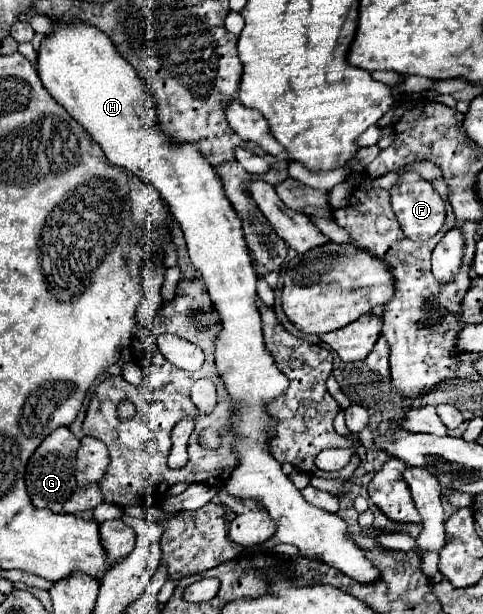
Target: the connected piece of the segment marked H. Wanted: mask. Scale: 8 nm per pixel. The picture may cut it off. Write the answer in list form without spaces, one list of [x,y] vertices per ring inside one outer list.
[[[51,20],[51,24],[53,30],[43,38],[37,56],[37,72],[43,86],[93,136],[111,164],[131,170],[143,182],[151,184],[169,204],[187,240],[195,274],[203,280],[221,318],[213,356],[217,374],[231,398],[229,424],[235,436],[233,450],[237,454],[237,466],[225,482],[227,494],[241,500],[255,500],[269,512],[277,524],[277,532],[265,542],[265,548],[273,550],[279,544],[295,544],[303,556],[319,558],[357,582],[373,582],[379,574],[363,550],[345,538],[345,520],[305,502],[269,450],[275,422],[267,406],[287,390],[289,378],[279,372],[273,354],[267,352],[263,342],[261,314],[257,310],[257,274],[251,266],[241,220],[231,202],[227,202],[219,176],[199,150],[185,144],[175,146],[175,142],[155,126],[151,90],[147,90],[135,70],[131,70],[129,62],[119,56],[107,34],[93,26],[83,26],[83,22]]]

